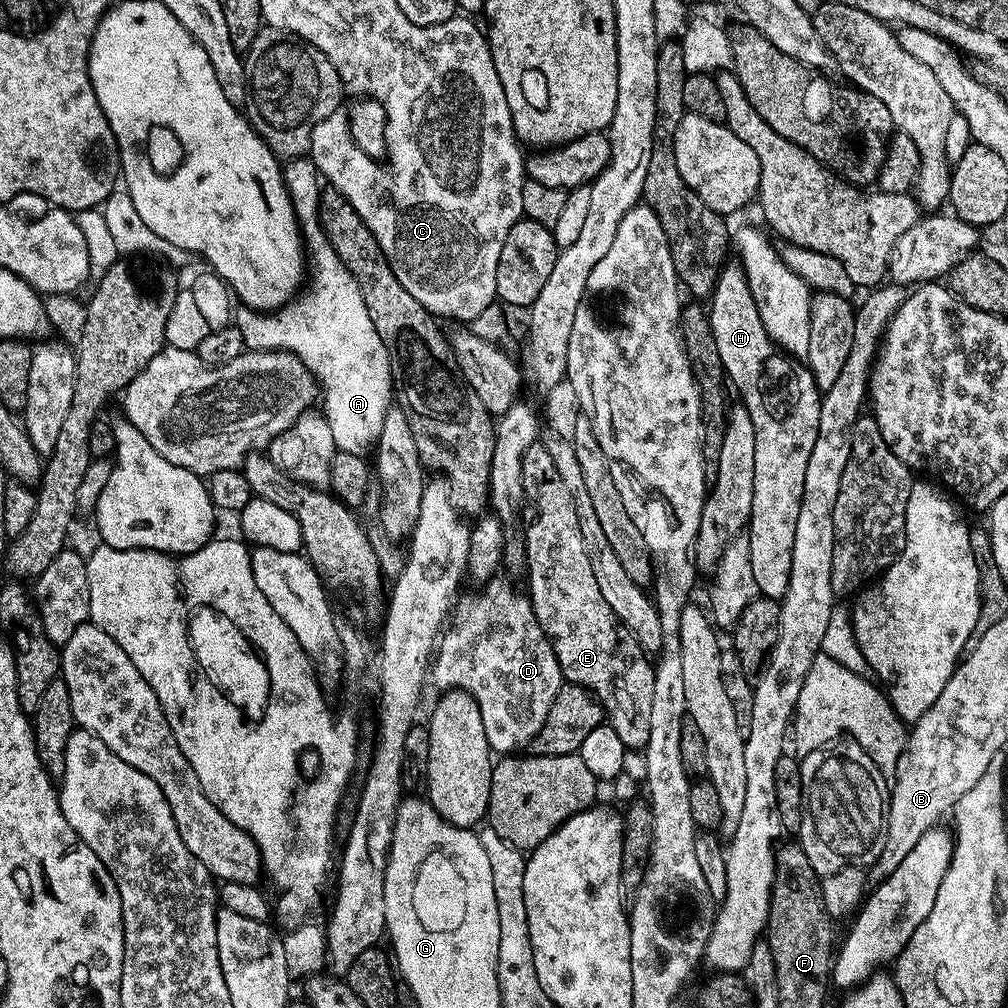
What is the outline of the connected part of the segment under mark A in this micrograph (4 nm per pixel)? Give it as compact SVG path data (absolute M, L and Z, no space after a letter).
M295 156L293 160L283 161L282 167L284 183L288 186L296 219L300 221L304 243L310 253L310 275L303 291L283 308L265 314L254 308L241 307L235 313L234 325L241 331L245 349L294 353L316 377L322 404L324 400L322 415L329 422L336 451L367 457L382 434L386 410L394 404L392 357L382 338L378 338L378 330L366 310L356 276L350 274L342 258L338 258L320 224L321 174L312 157Z

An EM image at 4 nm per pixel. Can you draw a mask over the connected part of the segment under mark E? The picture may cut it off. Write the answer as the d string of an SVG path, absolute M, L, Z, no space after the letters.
M543 442L532 444L530 450L522 454L522 486L525 497L529 501L532 499L536 507L536 517L528 528L526 539L526 592L531 599L536 620L552 644L565 681L584 688L599 701L604 707L607 723L622 739L625 749L642 750L650 738L650 702L654 702L656 677L654 664L640 643L632 637L631 630L618 619L614 610L610 610L606 598L602 598L602 593L598 591L598 582L594 582L594 570L590 570L590 558L586 558L586 546L582 543L582 526L578 522L574 498L570 498L570 490L566 490L566 482L562 482L562 474L558 474L558 469L550 459L550 450L546 450Z

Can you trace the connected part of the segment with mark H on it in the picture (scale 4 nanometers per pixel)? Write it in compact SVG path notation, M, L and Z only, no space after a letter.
M728 262L720 269L720 277L717 278L716 288L710 297L710 307L708 308L708 321L712 323L714 330L714 342L718 342L718 355L722 358L722 366L730 384L733 384L741 392L742 403L746 410L750 410L750 418L754 422L754 502L752 503L752 513L748 519L746 535L750 546L750 566L754 569L754 582L756 591L764 598L782 598L786 594L786 588L790 586L790 560L794 554L794 524L798 522L798 506L802 506L802 486L806 482L806 462L810 462L810 450L814 450L814 442L818 438L818 414L820 413L820 402L822 393L817 388L812 371L807 363L801 362L797 357L788 355L781 350L766 334L766 326L762 326L762 318L758 314L758 306L754 302L754 294L750 294L750 286L743 268L739 263Z

